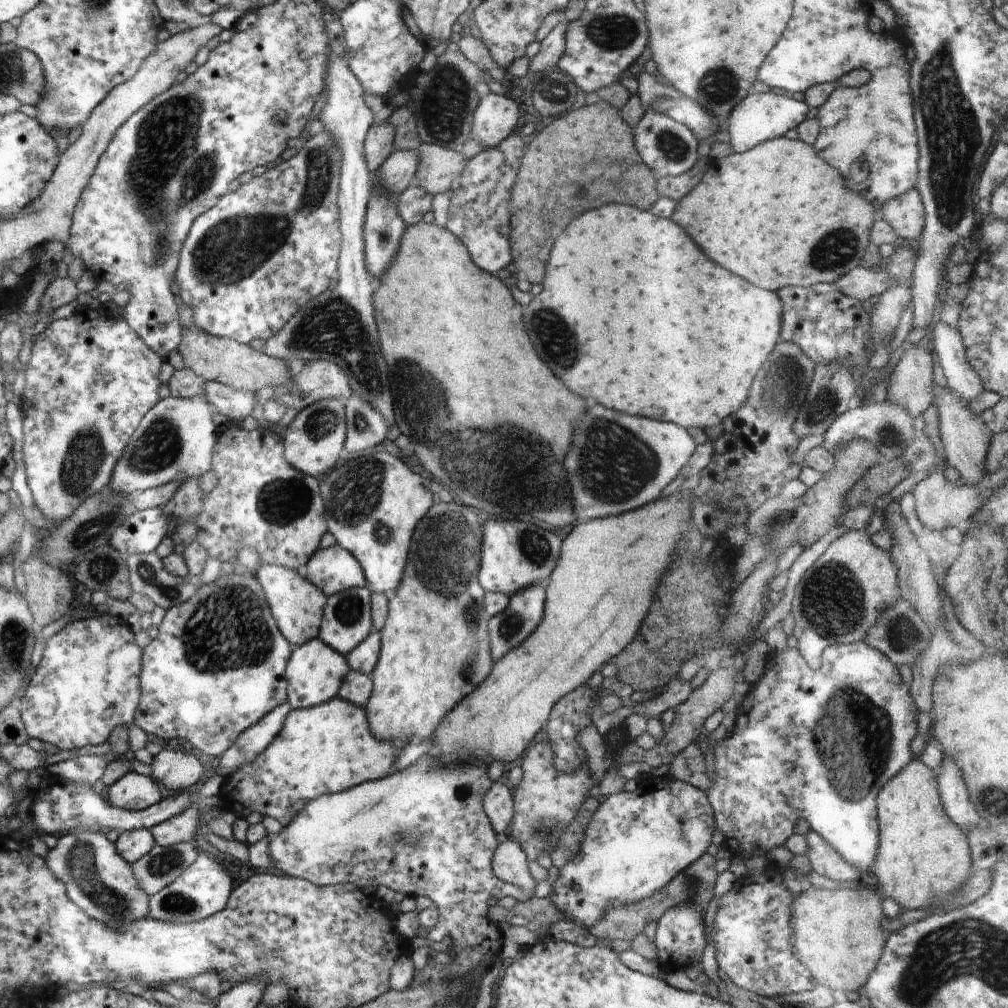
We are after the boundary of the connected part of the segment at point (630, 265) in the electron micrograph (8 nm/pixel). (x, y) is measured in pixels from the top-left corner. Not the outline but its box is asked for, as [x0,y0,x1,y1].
[524,204,782,428]

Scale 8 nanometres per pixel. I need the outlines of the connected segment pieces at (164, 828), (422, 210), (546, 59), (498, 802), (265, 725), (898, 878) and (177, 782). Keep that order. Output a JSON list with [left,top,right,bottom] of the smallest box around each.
[[151,802,199,846],[396,184,433,226],[529,20,568,72],[483,782,514,837],[218,702,293,778],[874,759,975,910],[151,750,204,791]]

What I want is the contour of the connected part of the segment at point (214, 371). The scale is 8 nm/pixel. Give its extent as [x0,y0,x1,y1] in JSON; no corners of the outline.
[176,324,292,393]

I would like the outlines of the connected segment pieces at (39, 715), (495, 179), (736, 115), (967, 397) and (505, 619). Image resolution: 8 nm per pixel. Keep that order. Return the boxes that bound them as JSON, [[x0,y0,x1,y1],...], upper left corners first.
[[16,614,144,752],[444,133,528,274],[725,91,810,152],[932,317,985,402],[488,580,546,658]]

